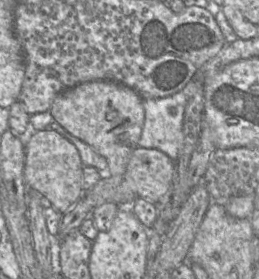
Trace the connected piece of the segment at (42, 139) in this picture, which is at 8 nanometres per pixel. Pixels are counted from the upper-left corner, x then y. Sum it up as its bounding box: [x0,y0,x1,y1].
[24,130,83,213]

